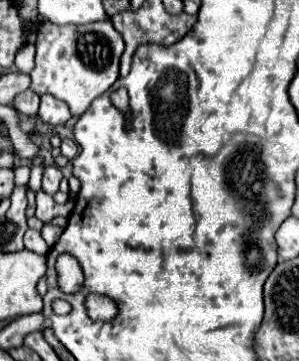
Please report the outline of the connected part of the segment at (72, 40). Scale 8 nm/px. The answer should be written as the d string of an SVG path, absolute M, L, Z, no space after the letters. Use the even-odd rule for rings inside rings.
M102 19L88 25L52 25L44 21L36 39L36 67L32 69L30 89L38 95L52 93L68 103L70 113L80 117L90 103L108 91L118 79L118 63L124 53L124 41L112 27L110 19Z

